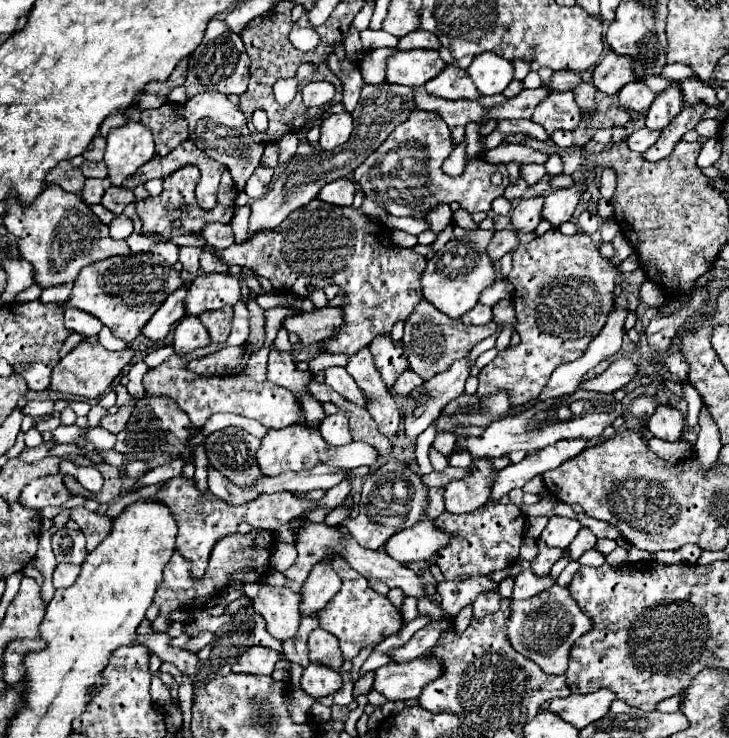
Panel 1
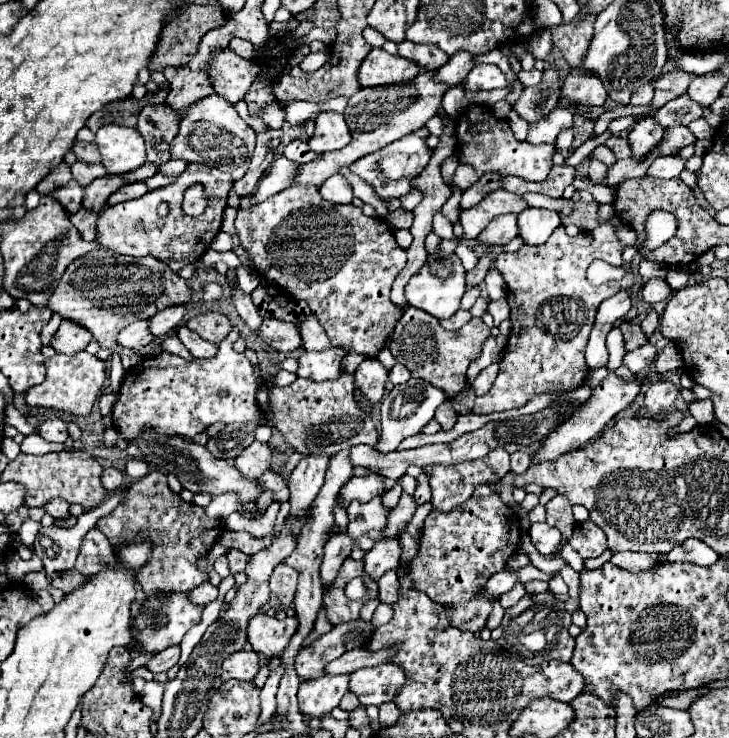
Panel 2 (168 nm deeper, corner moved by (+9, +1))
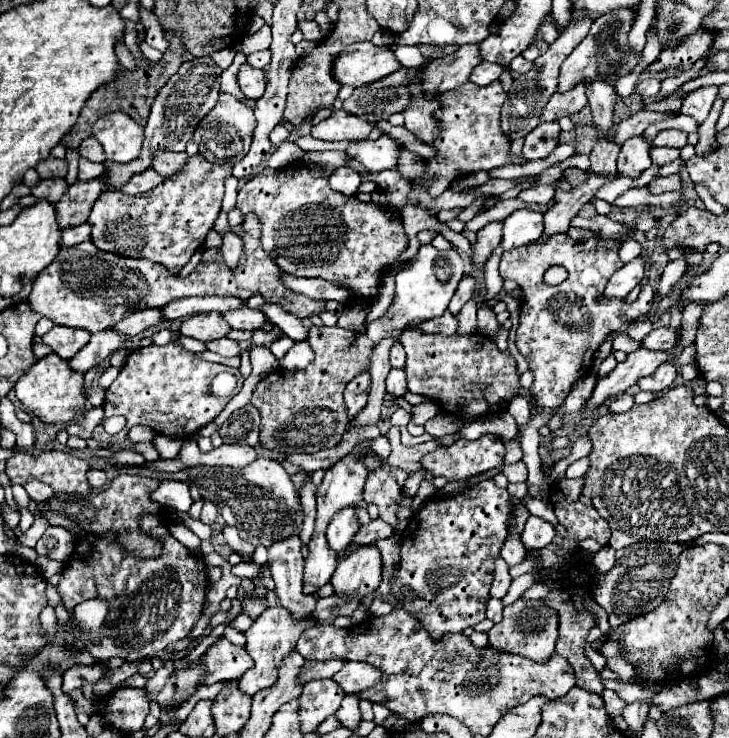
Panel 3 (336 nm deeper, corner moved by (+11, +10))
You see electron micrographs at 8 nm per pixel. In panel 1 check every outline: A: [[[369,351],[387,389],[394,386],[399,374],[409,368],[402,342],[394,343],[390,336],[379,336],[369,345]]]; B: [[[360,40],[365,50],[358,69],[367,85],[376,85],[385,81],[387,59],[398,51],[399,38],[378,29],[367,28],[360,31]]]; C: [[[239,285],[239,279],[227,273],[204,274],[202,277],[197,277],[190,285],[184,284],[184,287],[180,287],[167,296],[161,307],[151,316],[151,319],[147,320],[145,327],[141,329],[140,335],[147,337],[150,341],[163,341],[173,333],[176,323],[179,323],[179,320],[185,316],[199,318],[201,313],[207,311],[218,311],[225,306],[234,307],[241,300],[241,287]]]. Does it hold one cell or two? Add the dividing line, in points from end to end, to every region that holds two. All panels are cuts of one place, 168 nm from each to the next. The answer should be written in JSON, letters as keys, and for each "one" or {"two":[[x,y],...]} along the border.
{"A":"one","B":{"two":[[397,48],[376,47],[365,51]]},"C":{"two":[[189,285],[183,300],[185,315]]}}

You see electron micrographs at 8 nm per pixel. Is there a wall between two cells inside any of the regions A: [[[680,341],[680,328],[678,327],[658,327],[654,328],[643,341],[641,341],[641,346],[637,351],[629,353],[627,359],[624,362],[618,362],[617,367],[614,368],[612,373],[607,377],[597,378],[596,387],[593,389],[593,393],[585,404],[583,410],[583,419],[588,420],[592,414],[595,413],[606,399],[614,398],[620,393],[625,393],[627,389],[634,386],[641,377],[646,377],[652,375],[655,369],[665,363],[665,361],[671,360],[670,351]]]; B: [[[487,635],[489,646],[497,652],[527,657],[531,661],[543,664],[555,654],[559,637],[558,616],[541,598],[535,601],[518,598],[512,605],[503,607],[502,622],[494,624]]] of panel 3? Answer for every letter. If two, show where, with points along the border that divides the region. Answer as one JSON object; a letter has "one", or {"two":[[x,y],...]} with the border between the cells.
{"A":{"two":[[641,346],[667,350],[669,352]]},"B":"one"}

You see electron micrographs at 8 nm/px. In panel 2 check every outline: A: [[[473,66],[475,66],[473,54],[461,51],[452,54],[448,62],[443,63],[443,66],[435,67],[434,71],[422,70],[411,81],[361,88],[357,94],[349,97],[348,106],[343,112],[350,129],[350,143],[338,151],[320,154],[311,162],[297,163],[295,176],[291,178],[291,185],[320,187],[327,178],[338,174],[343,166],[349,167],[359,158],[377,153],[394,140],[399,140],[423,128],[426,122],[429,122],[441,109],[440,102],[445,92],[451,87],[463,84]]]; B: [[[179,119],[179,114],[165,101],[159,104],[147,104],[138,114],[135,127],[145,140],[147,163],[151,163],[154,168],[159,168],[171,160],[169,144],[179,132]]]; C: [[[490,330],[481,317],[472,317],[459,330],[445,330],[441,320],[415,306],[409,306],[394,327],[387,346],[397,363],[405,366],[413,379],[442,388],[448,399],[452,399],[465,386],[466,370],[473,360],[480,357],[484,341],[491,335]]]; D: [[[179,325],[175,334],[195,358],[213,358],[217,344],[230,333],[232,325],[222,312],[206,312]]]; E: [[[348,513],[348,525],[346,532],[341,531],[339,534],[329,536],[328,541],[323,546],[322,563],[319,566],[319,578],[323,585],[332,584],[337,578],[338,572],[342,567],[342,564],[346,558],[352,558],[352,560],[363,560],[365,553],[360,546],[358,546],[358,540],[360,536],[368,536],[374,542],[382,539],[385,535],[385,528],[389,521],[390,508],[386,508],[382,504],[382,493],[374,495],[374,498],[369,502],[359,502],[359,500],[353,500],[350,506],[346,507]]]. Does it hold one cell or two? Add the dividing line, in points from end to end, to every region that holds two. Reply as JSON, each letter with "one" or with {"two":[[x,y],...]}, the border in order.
{"A":{"two":[[433,71],[432,78],[435,81],[440,84],[447,84],[450,87]]},"B":"one","C":"one","D":{"two":[[184,325],[192,329],[203,339],[216,344]]},"E":{"two":[[346,532],[350,541],[349,557]]}}

